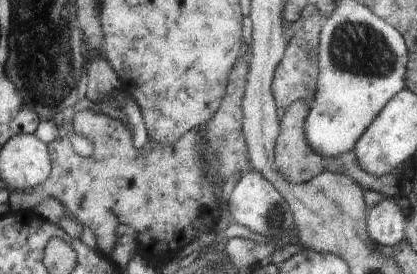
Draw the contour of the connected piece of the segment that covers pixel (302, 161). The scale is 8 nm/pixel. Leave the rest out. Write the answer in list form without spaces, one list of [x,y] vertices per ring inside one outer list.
[[[295,101],[286,110],[280,113],[280,136],[276,145],[276,166],[280,169],[285,179],[294,185],[300,185],[311,181],[313,177],[329,171],[330,173],[339,173],[349,175],[355,182],[360,183],[365,190],[377,191],[383,193],[386,197],[395,198],[399,196],[399,187],[397,186],[397,174],[387,175],[387,180],[381,180],[377,175],[370,175],[360,166],[355,151],[343,153],[336,157],[325,157],[315,152],[306,140],[304,131],[305,121],[307,120],[309,106],[303,101]]]

